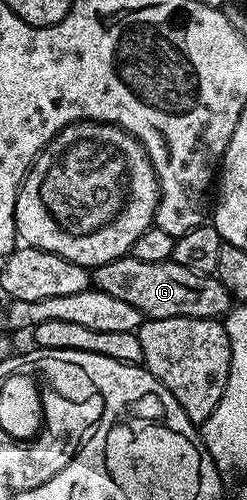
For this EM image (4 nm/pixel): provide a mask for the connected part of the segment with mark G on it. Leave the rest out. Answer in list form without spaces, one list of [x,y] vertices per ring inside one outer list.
[[[131,255],[117,257],[114,261],[103,263],[92,270],[91,285],[99,291],[107,291],[107,295],[115,299],[131,303],[131,307],[139,310],[145,319],[221,319],[231,308],[227,287],[223,287],[218,277],[179,267],[179,263],[172,259],[163,263],[143,263],[143,259],[135,259]]]

